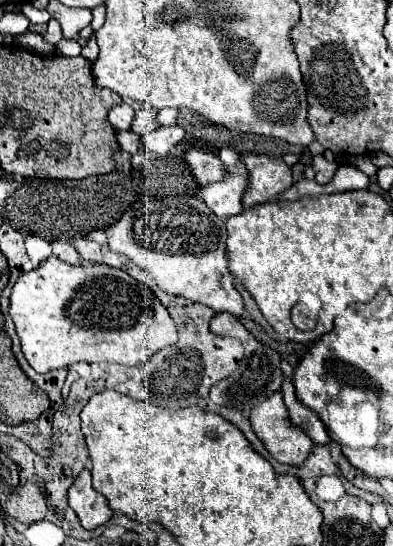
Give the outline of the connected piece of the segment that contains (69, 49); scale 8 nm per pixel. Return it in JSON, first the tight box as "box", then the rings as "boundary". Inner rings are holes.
{"box":[56,38,82,57],"boundary":[[[63,38],[56,45],[56,52],[66,57],[76,57],[81,54],[82,46],[76,40],[68,40]]]}

